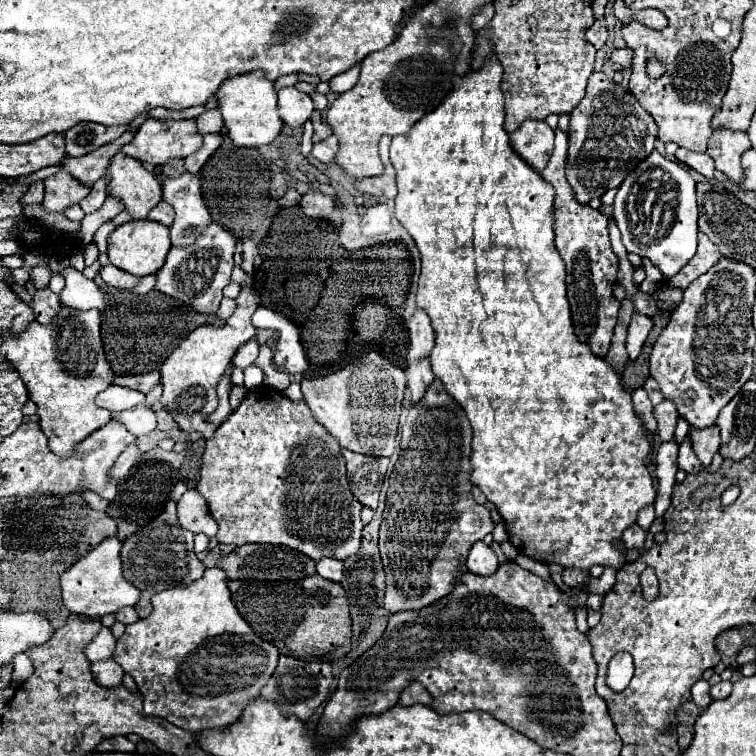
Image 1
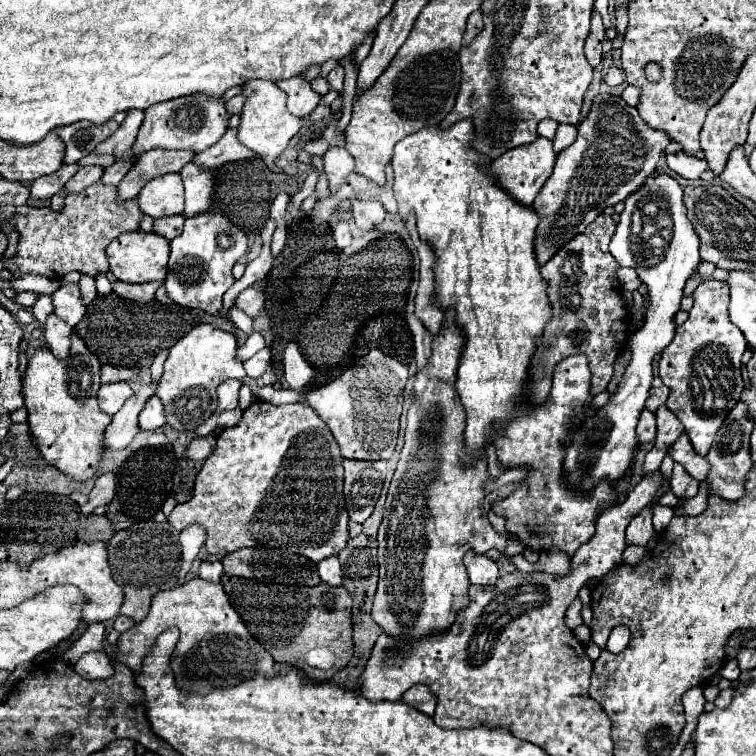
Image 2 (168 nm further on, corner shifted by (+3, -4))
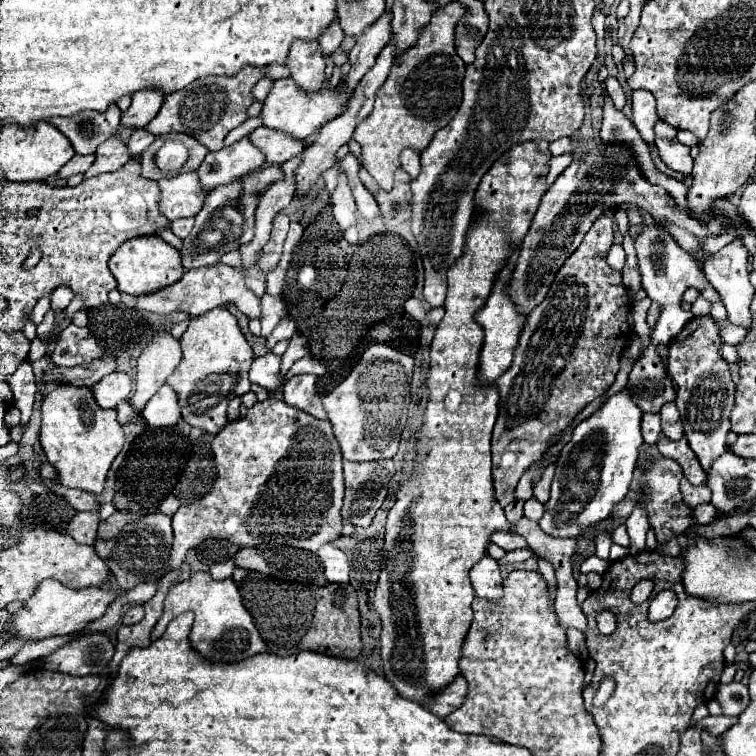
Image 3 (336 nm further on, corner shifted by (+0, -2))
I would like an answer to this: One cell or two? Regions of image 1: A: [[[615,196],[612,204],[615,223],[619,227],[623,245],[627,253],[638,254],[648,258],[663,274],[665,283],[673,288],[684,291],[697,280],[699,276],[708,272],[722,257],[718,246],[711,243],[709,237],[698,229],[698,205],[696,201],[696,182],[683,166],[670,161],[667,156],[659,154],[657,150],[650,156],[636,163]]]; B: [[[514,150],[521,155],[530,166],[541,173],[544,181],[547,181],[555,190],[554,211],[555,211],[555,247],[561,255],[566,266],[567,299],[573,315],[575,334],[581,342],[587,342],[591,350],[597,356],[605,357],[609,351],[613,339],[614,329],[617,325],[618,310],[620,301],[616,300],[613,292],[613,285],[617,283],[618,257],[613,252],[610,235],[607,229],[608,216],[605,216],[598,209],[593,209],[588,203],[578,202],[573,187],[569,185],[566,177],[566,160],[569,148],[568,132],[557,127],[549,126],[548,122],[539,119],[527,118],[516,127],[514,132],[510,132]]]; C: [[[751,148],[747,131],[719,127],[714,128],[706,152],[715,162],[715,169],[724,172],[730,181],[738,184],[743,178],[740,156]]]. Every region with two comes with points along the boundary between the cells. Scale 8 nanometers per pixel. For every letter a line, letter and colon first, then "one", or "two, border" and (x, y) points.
A: two, border (698, 229), (696, 249), (690, 260), (665, 280)
B: two, border (554, 129), (553, 148), (541, 172)
C: one

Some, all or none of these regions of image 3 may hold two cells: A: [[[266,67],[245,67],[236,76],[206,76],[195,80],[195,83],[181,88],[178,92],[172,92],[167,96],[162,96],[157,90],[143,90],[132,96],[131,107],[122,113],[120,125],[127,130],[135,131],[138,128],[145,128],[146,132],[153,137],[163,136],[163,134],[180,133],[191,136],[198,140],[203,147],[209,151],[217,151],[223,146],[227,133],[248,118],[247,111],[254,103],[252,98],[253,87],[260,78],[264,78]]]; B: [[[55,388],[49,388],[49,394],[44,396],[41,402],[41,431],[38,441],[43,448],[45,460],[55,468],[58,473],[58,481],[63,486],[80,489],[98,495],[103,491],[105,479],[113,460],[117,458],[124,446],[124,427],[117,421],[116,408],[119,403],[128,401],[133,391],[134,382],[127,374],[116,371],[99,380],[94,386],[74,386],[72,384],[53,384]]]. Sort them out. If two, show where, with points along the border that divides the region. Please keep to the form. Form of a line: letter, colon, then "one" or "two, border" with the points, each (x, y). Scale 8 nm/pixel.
A: two, border (164, 96), (159, 109), (145, 127)
B: two, border (91, 387), (94, 400), (101, 407), (115, 409)

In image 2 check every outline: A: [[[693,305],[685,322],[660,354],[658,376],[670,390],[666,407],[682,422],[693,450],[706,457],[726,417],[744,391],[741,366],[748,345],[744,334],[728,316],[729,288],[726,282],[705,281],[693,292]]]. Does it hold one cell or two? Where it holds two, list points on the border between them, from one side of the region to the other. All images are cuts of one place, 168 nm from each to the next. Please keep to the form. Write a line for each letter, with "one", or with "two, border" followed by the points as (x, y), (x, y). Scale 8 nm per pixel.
A: one

